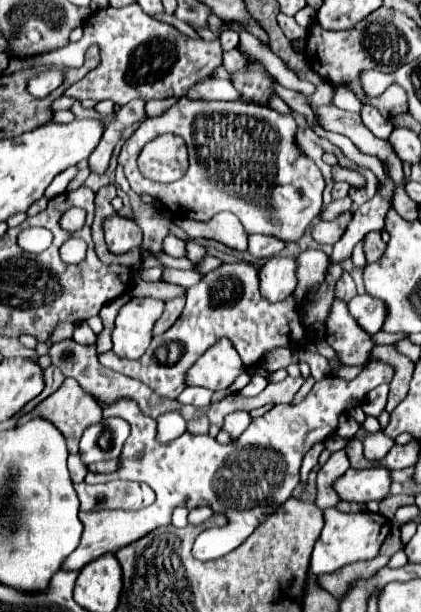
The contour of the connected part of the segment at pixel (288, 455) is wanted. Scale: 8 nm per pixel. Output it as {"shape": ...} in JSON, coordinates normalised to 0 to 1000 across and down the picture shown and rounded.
{"shape":[[[884,588],[841,621],[822,624],[808,621],[798,614],[770,614],[765,621],[755,621],[746,627],[746,634],[736,637],[736,644],[727,647],[722,657],[713,657],[708,663],[689,663],[689,660],[656,660],[646,670],[637,670],[627,680],[603,683],[599,693],[589,696],[589,703],[556,722],[527,729],[513,722],[513,716],[494,712],[494,709],[451,709],[437,706],[432,712],[423,712],[418,719],[399,722],[399,725],[380,725],[371,719],[371,686],[342,680],[328,663],[314,654],[285,654],[266,663],[247,667],[247,683],[266,683],[266,680],[285,680],[290,686],[299,686],[309,693],[309,712],[295,725],[290,735],[290,755],[285,765],[266,775],[219,775],[209,771],[204,788],[209,791],[228,791],[228,788],[257,788],[257,784],[342,784],[352,788],[352,794],[371,804],[371,817],[361,827],[342,830],[342,833],[233,833],[233,837],[200,837],[190,840],[190,853],[200,856],[200,873],[190,882],[190,892],[162,908],[162,915],[152,918],[152,931],[195,931],[209,918],[238,912],[242,905],[276,905],[285,895],[333,882],[337,876],[366,869],[371,863],[385,859],[404,859],[409,850],[409,833],[418,827],[442,827],[447,833],[470,830],[470,827],[494,827],[518,840],[546,840],[546,837],[565,837],[565,833],[589,833],[589,830],[608,830],[608,827],[641,827],[641,830],[660,830],[665,824],[675,824],[675,817],[684,817],[694,810],[694,801],[713,791],[713,758],[722,742],[751,725],[765,722],[770,716],[779,716],[784,709],[798,706],[803,699],[803,680],[812,673],[836,670],[841,663],[850,663],[869,644],[879,637],[888,637],[893,631],[903,631],[907,624],[926,624],[936,614],[936,601],[926,595]]]}

